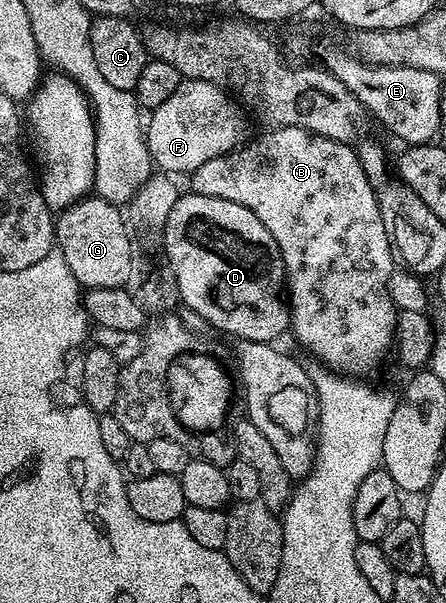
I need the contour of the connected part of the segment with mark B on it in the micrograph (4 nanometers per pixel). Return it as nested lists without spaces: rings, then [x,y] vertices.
[[[277,126],[268,129],[267,134],[260,138],[244,141],[242,144],[230,150],[227,154],[213,156],[213,160],[205,160],[201,168],[197,168],[189,175],[190,193],[200,194],[201,196],[213,196],[217,200],[233,200],[233,204],[241,204],[241,208],[249,208],[265,228],[269,228],[269,236],[277,240],[277,248],[281,248],[281,260],[285,264],[287,281],[285,283],[285,298],[289,303],[291,311],[290,333],[295,333],[295,338],[308,350],[312,359],[318,360],[327,369],[334,372],[342,372],[347,376],[371,376],[379,366],[379,358],[383,358],[393,346],[395,336],[395,320],[397,311],[393,300],[389,296],[389,280],[391,279],[392,270],[396,269],[397,263],[394,254],[391,253],[389,236],[385,232],[385,224],[381,220],[381,208],[375,199],[373,188],[365,176],[365,168],[361,168],[361,160],[354,145],[329,140],[320,134],[309,132],[305,128],[296,126]]]

